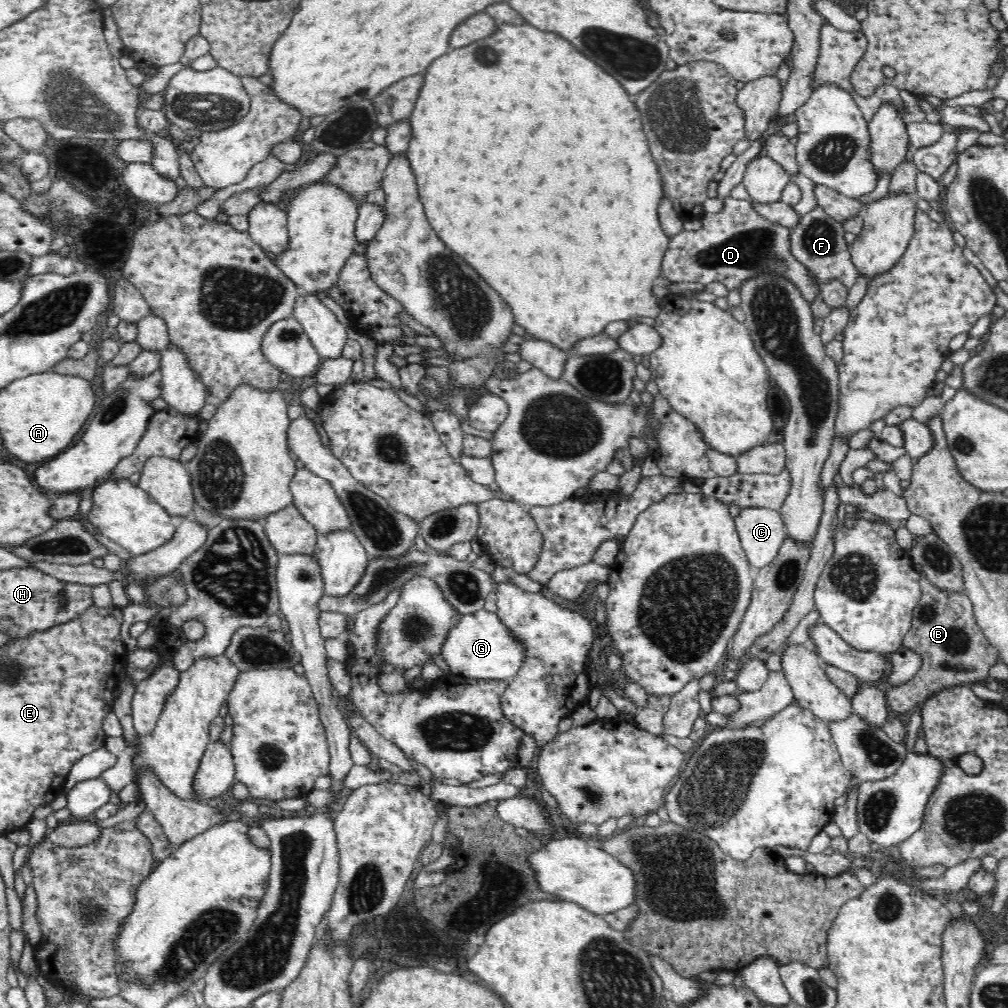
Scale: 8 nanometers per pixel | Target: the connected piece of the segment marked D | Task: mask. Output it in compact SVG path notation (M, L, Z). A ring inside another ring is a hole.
M731 197L722 199L723 211L704 214L702 230L692 232L684 229L670 237L668 250L662 259L664 280L670 283L700 282L705 286L717 282L726 286L728 292L735 290L740 293L742 283L769 272L770 275L782 275L796 285L810 306L818 303L816 298L821 294L822 282L813 280L813 273L793 256L790 228L764 218L755 210L752 201Z

